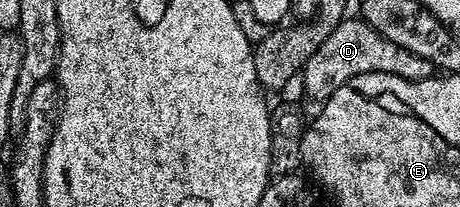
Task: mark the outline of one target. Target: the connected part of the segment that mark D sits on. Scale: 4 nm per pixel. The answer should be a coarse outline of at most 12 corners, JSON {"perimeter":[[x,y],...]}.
{"perimeter":[[348,16],[308,56],[304,90],[323,100],[370,72],[433,77],[406,52]]}

